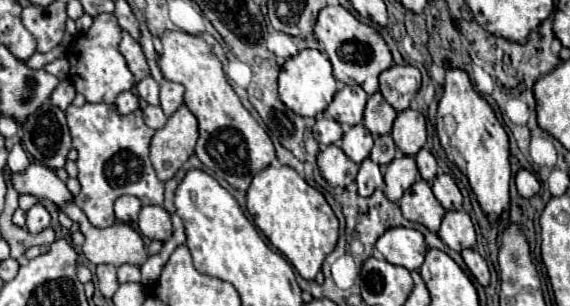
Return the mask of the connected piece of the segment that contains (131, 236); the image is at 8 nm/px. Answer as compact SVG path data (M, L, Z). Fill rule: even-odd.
M67 204L59 210L63 210L71 220L81 224L81 232L85 236L83 252L93 264L133 264L141 268L141 264L147 260L143 236L129 224L115 222L115 226L99 230L87 222L85 214L75 204Z

